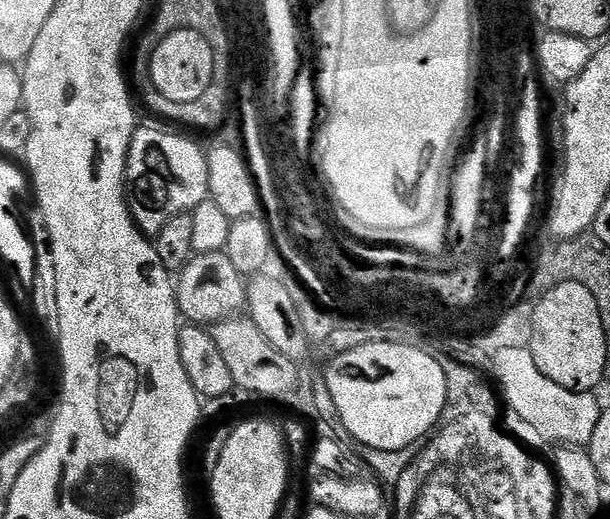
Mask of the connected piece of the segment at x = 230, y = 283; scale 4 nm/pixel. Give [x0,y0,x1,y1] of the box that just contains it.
[175,253,247,327]

